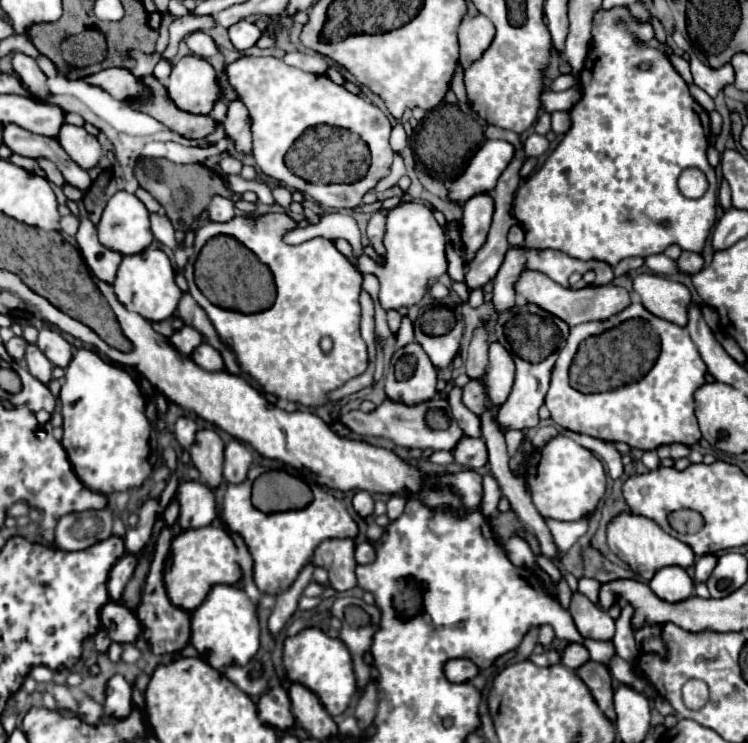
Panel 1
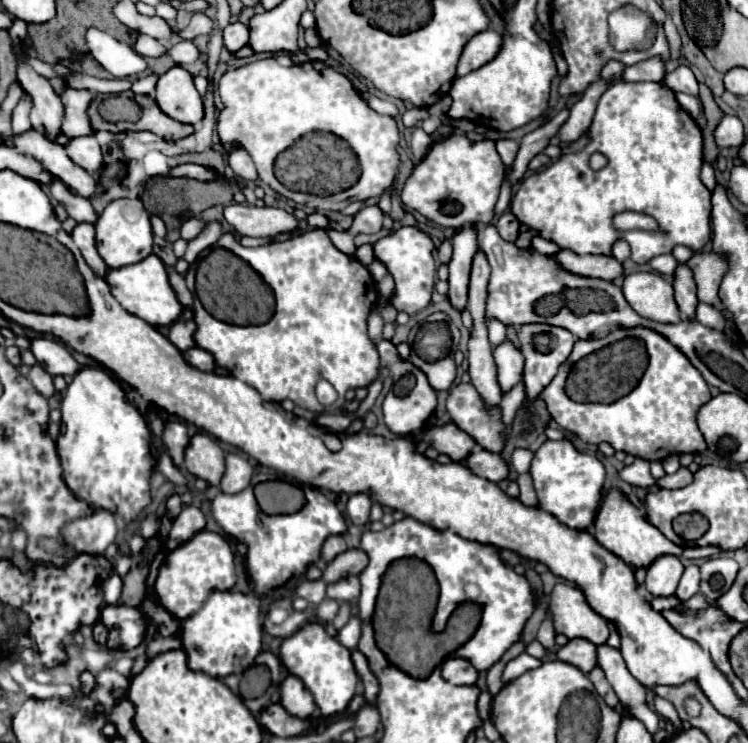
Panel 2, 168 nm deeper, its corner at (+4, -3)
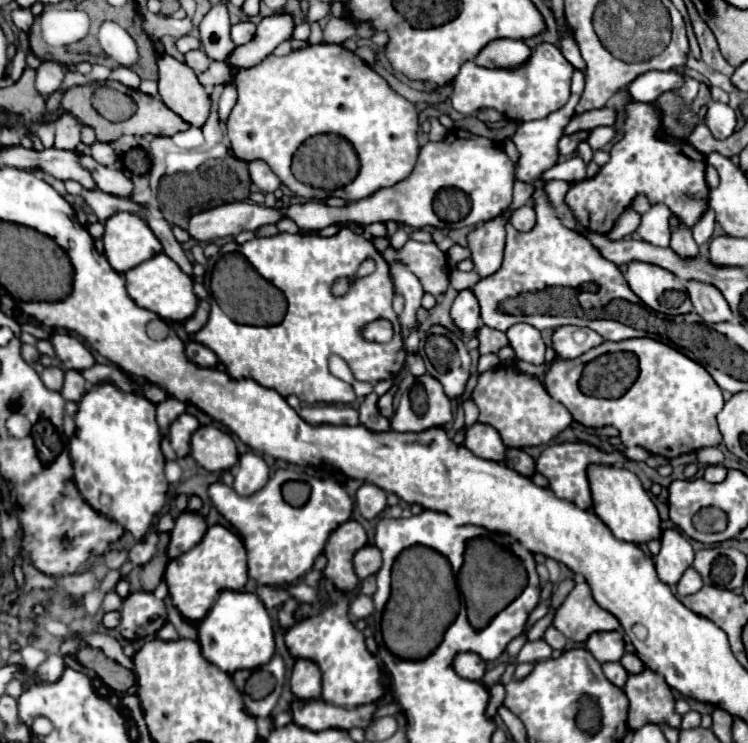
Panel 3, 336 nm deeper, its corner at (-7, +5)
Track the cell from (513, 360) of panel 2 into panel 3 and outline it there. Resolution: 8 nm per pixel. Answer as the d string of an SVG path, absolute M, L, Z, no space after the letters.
M514 324L512 328L508 328L506 336L520 360L526 360L532 364L544 362L546 346L544 346L542 336L536 328L532 328L530 324Z

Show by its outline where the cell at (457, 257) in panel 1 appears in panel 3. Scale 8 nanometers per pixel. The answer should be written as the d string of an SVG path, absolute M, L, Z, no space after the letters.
M454 244L446 254L448 254L448 262L450 262L450 264L456 264L456 262L460 262L460 260L470 258L470 250L464 248L464 246L458 246L458 244Z

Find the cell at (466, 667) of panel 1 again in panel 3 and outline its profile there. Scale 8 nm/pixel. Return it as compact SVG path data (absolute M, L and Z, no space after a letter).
M460 652L454 658L452 666L454 666L456 674L460 674L462 678L468 678L468 680L482 680L482 676L486 674L486 662L474 652Z

